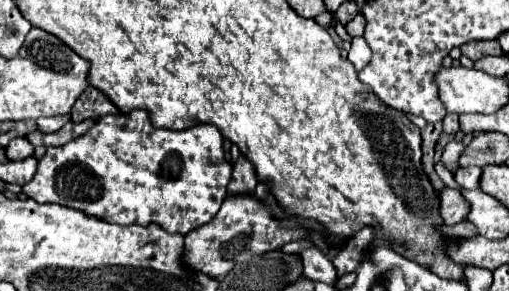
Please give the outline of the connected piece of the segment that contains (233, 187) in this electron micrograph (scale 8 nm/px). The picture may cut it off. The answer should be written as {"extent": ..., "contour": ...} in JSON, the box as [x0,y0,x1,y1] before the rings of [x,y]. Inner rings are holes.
{"extent":[227,155,259,193],"contour":[[[239,155],[239,159],[233,165],[233,177],[231,177],[231,185],[227,185],[227,193],[253,193],[257,187],[259,179],[255,175],[255,167],[253,163]]]}

